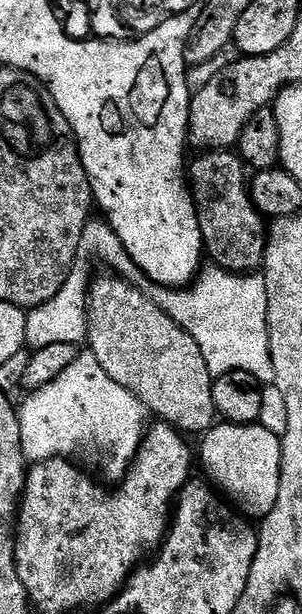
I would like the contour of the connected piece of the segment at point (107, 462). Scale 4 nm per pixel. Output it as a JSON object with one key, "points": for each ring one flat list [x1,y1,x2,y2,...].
{"points":[[80,351,70,367,52,383,47,383,41,390,29,392,24,398,24,406,21,404,18,412,22,451,29,462,72,459,75,453,85,453,90,460,100,464,106,480,112,483,123,481,128,468,132,466,132,460,136,458,136,452,144,442,150,414,137,397,122,387,122,383,114,383,114,379,102,371,102,363,98,363,91,351]]}

